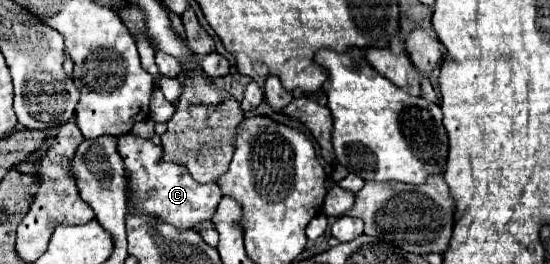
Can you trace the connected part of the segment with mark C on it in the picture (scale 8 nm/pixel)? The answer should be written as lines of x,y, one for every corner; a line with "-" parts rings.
122,135
118,139
118,153
124,159
126,171
128,171
128,181
132,183
134,193
138,195
142,209
146,213
158,215
164,221
170,221
178,229
190,229
200,225
202,221
212,219
222,193
218,185
214,183
196,183
186,167
170,163
164,159
162,147
156,147
152,141
136,137
136,135

